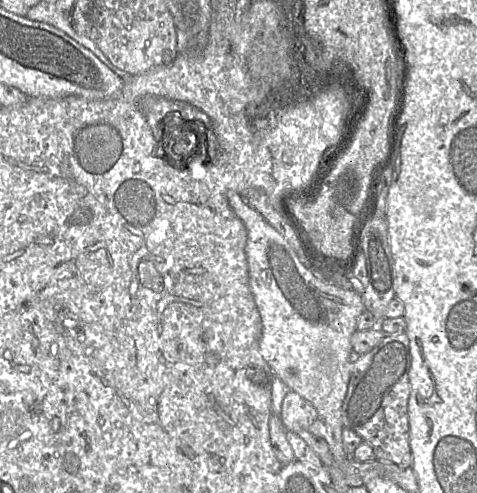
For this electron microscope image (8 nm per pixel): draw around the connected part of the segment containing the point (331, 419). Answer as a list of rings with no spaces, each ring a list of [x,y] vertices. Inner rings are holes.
[[[227,192],[229,206],[247,230],[245,254],[248,264],[249,287],[261,317],[259,351],[271,368],[292,391],[308,401],[324,423],[324,439],[336,463],[347,457],[342,441],[342,404],[347,393],[355,357],[350,338],[357,330],[357,317],[365,310],[361,289],[344,290],[319,278],[298,258],[286,239],[264,217],[250,208],[239,193]]]

